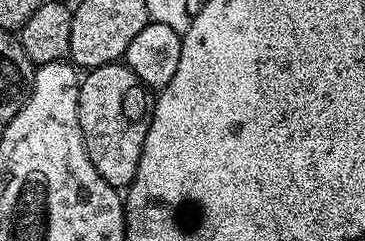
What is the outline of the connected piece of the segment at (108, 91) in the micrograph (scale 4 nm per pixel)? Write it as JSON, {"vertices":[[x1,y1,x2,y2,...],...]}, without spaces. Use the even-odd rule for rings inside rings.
{"vertices":[[123,62,107,63,101,67,91,68,80,80,78,93,78,125,82,129,82,141,94,169,111,187,127,189,138,173,138,161,142,157,142,145,146,145,146,133,150,129,153,92]]}

